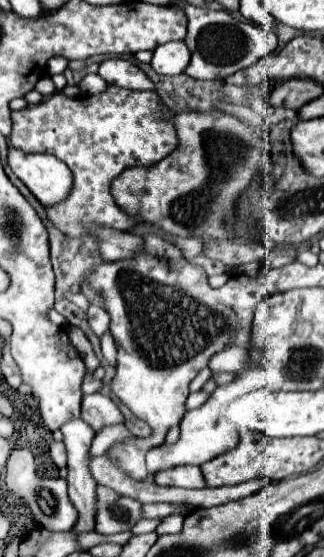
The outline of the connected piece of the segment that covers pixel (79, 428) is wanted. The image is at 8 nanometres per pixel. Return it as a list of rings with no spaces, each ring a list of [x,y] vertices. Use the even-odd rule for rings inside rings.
[[[72,418],[68,420],[62,428],[60,428],[62,436],[64,436],[64,444],[68,450],[68,496],[72,500],[72,504],[78,508],[78,522],[74,532],[92,532],[94,530],[94,514],[96,514],[96,482],[92,482],[92,474],[88,470],[90,464],[90,446],[92,440],[96,436],[96,432],[92,430],[92,426],[88,426],[88,422],[84,422],[82,418]]]

